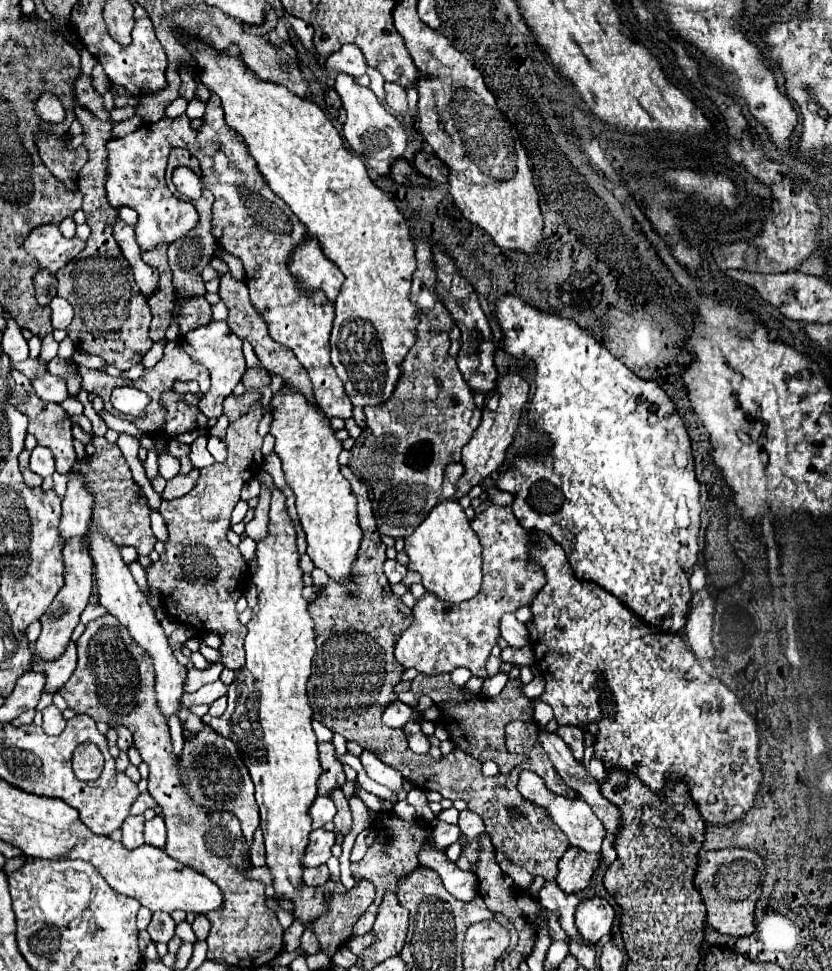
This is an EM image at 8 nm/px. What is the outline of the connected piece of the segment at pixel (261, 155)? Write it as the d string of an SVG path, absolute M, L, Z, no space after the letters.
M200 39L186 43L186 49L190 49L190 55L194 57L200 83L222 99L226 125L242 137L266 185L286 201L292 213L306 225L308 235L320 241L324 255L344 273L346 279L334 303L336 319L330 337L332 363L338 377L344 381L352 405L384 405L402 375L400 365L416 341L418 325L418 307L410 301L416 247L404 215L392 199L376 187L362 159L344 147L338 131L314 101L290 93L284 85L260 79L246 67L240 55L224 55L220 49Z

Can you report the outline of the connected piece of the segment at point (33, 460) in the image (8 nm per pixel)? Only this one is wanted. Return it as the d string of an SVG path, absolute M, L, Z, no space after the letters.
M36 447L30 457L30 469L40 477L50 477L54 473L54 455L46 447Z

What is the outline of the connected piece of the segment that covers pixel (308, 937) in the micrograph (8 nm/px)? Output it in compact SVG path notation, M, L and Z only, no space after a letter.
M310 925L306 927L306 931L302 933L302 945L300 945L308 955L314 955L320 951L320 945L318 945L318 939L314 935L314 931L310 929Z

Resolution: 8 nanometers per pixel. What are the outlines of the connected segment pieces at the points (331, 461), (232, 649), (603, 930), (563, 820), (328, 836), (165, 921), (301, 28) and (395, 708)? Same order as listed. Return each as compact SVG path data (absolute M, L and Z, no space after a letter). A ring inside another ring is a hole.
M284 383L284 387L272 397L270 411L270 435L276 439L274 453L282 461L286 483L296 493L298 519L308 543L306 553L318 569L326 571L330 579L344 583L344 589L354 595L356 583L352 579L352 563L360 549L362 529L356 515L356 497L348 479L340 473L338 455L342 451L342 443L334 437L330 417L326 417L318 405L310 403L288 383Z
M258 403L228 427L224 437L228 445L226 461L200 469L198 483L188 495L174 501L162 501L160 513L168 523L170 537L164 545L164 555L146 569L150 589L160 591L166 613L172 619L192 629L216 629L222 633L220 663L232 671L240 669L244 663L246 627L240 625L234 605L250 583L250 571L238 547L228 543L226 531L230 529L230 513L240 501L240 489L246 481L254 479L262 467L262 437L256 431L260 417L262 405Z
M586 899L576 907L576 929L586 941L598 943L602 937L610 933L614 915L616 913L606 899Z
M582 797L554 801L554 809L546 809L552 821L566 833L572 847L578 847L586 853L600 853L604 839L604 825L598 821L590 805Z
M316 829L310 833L310 843L306 847L306 853L302 857L304 867L318 867L324 865L330 857L330 849L336 843L336 837L332 831Z
M156 911L152 915L152 921L148 925L148 933L152 937L152 941L156 943L168 943L172 937L174 937L174 927L176 923L172 921L170 913L164 913L164 911Z
M286 15L286 19L288 19L288 23L292 25L292 29L296 31L296 35L300 37L302 45L304 45L308 51L314 51L314 43L312 43L312 25L306 23L306 21L302 21L302 19L296 19L296 17L292 17L292 15Z
M392 701L386 711L382 713L382 721L388 725L388 727L404 727L412 717L418 717L420 711L410 707L410 705L404 705L402 701Z

